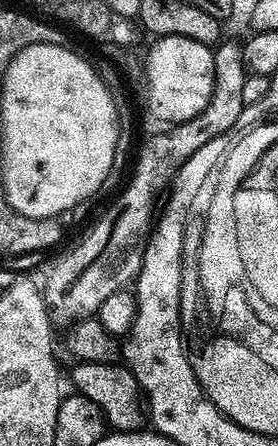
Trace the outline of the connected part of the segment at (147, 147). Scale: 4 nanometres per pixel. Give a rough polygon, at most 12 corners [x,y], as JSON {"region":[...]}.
{"region":[[242,44],[214,46],[205,111],[153,134],[135,174],[45,300],[98,314],[139,276],[155,196],[209,139],[235,128],[248,71]]}

